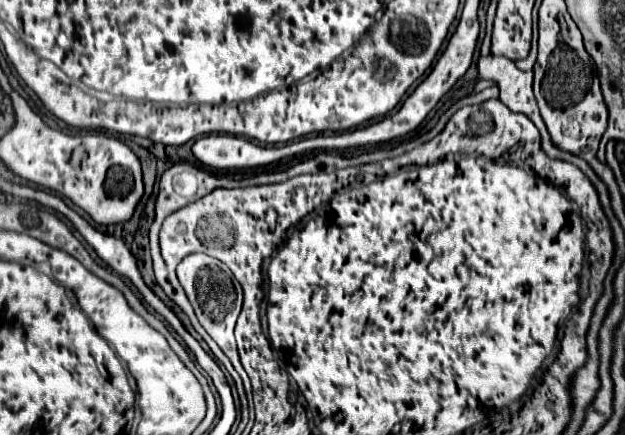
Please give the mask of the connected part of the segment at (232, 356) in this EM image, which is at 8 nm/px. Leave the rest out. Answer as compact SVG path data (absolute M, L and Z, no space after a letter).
M189 254L187 258L183 258L181 264L177 266L177 278L179 278L181 286L185 288L185 294L187 294L189 302L193 304L195 314L197 314L201 326L219 344L219 348L231 360L233 368L243 378L245 392L247 392L247 398L251 402L251 382L249 382L249 376L245 374L245 370L243 370L243 366L239 362L237 346L235 346L235 336L233 336L235 320L237 320L239 312L241 312L241 298L243 298L241 284L235 280L233 272L221 260L217 260L213 256L207 256L207 254Z

